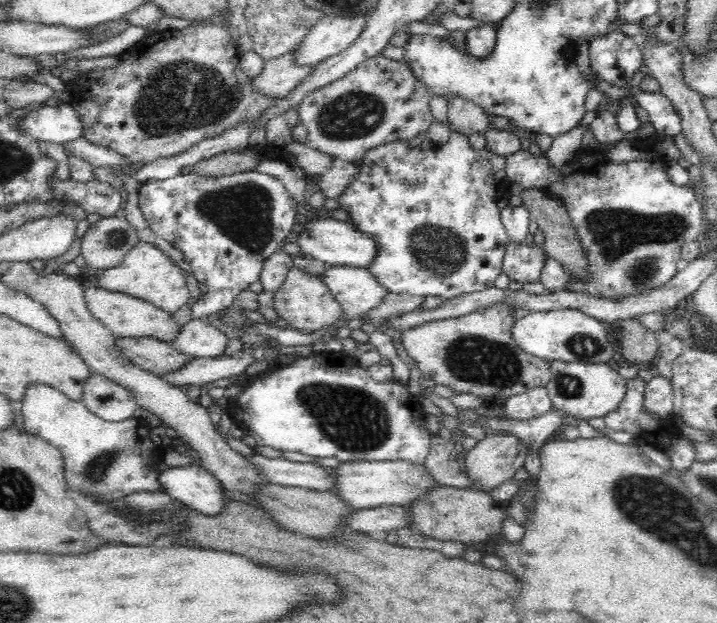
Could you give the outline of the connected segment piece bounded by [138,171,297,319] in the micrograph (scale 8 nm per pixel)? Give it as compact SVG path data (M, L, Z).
M246 171L237 172L231 175L219 176L219 177L206 177L205 175L197 175L194 173L182 174L178 173L168 180L154 180L146 179L138 192L138 206L143 217L148 222L152 232L170 242L172 248L180 250L182 252L184 260L190 265L190 270L198 280L199 284L206 284L208 286L208 292L201 296L200 300L190 304L190 318L191 319L202 319L207 315L216 314L218 310L225 308L231 304L233 297L236 294L240 294L242 290L248 290L248 285L260 277L260 272L264 262L272 256L270 252L284 240L284 236L288 234L288 228L294 224L294 216L296 216L296 200L293 195L289 193L289 190L280 182L274 175L265 174L258 171Z

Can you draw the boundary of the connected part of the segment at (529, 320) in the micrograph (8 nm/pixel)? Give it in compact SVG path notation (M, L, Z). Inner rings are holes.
M580 310L532 312L517 320L511 332L518 347L546 362L604 363L604 360L614 354L612 344L606 340L606 330L598 324L598 319L594 320L592 316L584 315Z

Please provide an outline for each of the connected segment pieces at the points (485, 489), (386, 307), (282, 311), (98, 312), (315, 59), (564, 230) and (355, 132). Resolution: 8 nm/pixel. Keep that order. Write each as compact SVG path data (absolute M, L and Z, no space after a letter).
M492 431L483 441L478 441L472 450L461 455L463 471L469 480L470 490L490 494L507 480L510 481L514 472L526 465L526 454L529 452L524 443L512 433L498 433Z
M386 293L380 303L360 317L365 324L371 324L376 328L376 331L380 331L390 338L390 342L396 349L394 352L414 374L418 374L416 372L416 363L414 364L414 361L412 362L412 359L400 350L400 336L396 334L395 328L389 323L393 319L400 319L407 313L417 310L423 299L419 296L408 296L407 294L398 296L397 294Z
M296 267L286 272L282 284L273 292L271 309L278 317L278 325L301 334L312 334L317 330L329 328L344 318L341 305L333 298L328 286L318 276L300 272Z
M87 287L83 292L85 303L90 315L98 319L114 337L152 337L158 341L169 343L177 338L181 327L176 325L168 311L154 306L139 298L128 294L110 292L109 290L95 287Z
M364 13L359 15L326 15L321 21L315 22L309 28L309 32L302 37L300 46L291 52L295 66L317 65L331 56L340 54L356 40L361 30L366 26L368 18L369 15L364 15Z
M524 189L521 194L521 204L528 211L529 220L536 222L532 231L543 234L546 258L555 260L564 271L576 273L583 277L583 270L587 267L585 252L581 247L579 238L574 232L572 221L563 207L563 204L546 191L538 189Z
M380 54L366 59L344 78L313 90L295 109L300 125L306 127L308 144L312 148L352 163L372 148L392 141L410 141L420 132L427 132L435 118L429 108L431 98L432 91L416 78L408 62L392 61Z

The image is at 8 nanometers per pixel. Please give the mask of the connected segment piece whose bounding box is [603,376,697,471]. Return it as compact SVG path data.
M638 376L626 380L626 388L624 388L624 395L621 401L603 416L605 428L612 430L612 432L626 432L634 439L639 439L644 443L652 444L659 450L669 452L672 454L673 466L676 470L686 470L692 465L694 460L697 460L696 445L694 445L693 440L688 439L676 426L673 414L670 414L665 420L659 420L659 418L650 416L650 413L643 410L642 404L646 386L647 383Z

